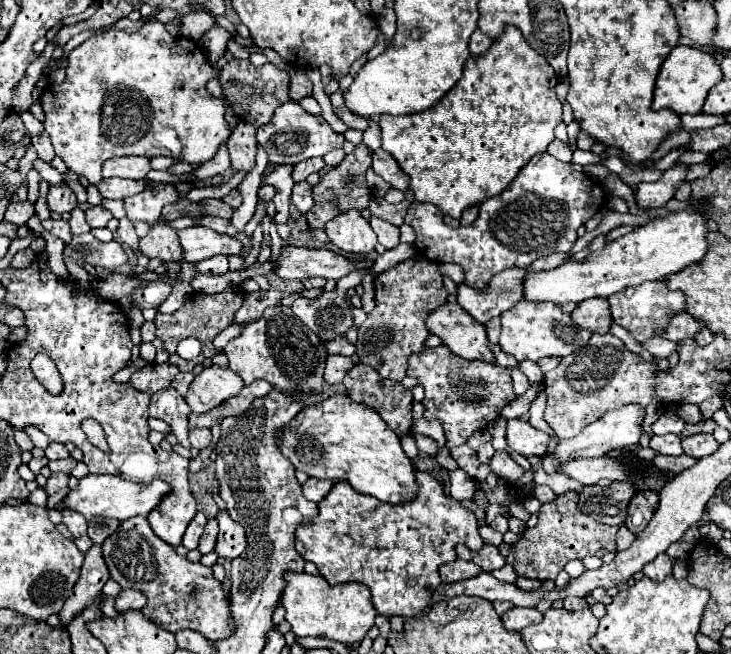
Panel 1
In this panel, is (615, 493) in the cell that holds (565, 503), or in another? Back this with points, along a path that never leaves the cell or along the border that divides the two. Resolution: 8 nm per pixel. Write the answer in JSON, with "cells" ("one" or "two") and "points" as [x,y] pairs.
{"cells":"two","points":[[579,492],[578,506],[584,514],[587,514],[589,517],[592,517],[594,520],[597,520],[598,522],[602,522],[602,524],[619,527]]}

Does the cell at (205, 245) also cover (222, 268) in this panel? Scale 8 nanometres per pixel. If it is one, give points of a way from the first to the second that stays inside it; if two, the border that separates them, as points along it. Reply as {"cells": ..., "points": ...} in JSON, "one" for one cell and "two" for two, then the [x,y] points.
{"cells":"two","points":[[192,264],[201,262],[202,260],[206,260],[206,258],[213,258],[217,255],[226,255],[228,257]]}

